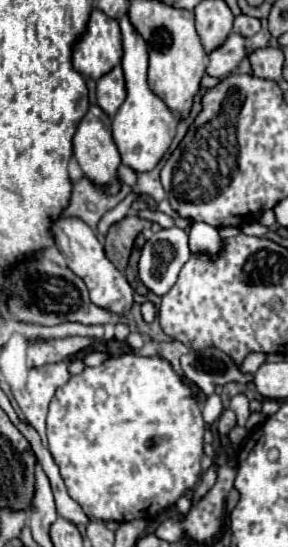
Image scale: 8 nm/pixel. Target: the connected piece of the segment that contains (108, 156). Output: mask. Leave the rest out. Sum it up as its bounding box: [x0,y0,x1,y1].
[74,106,122,196]

